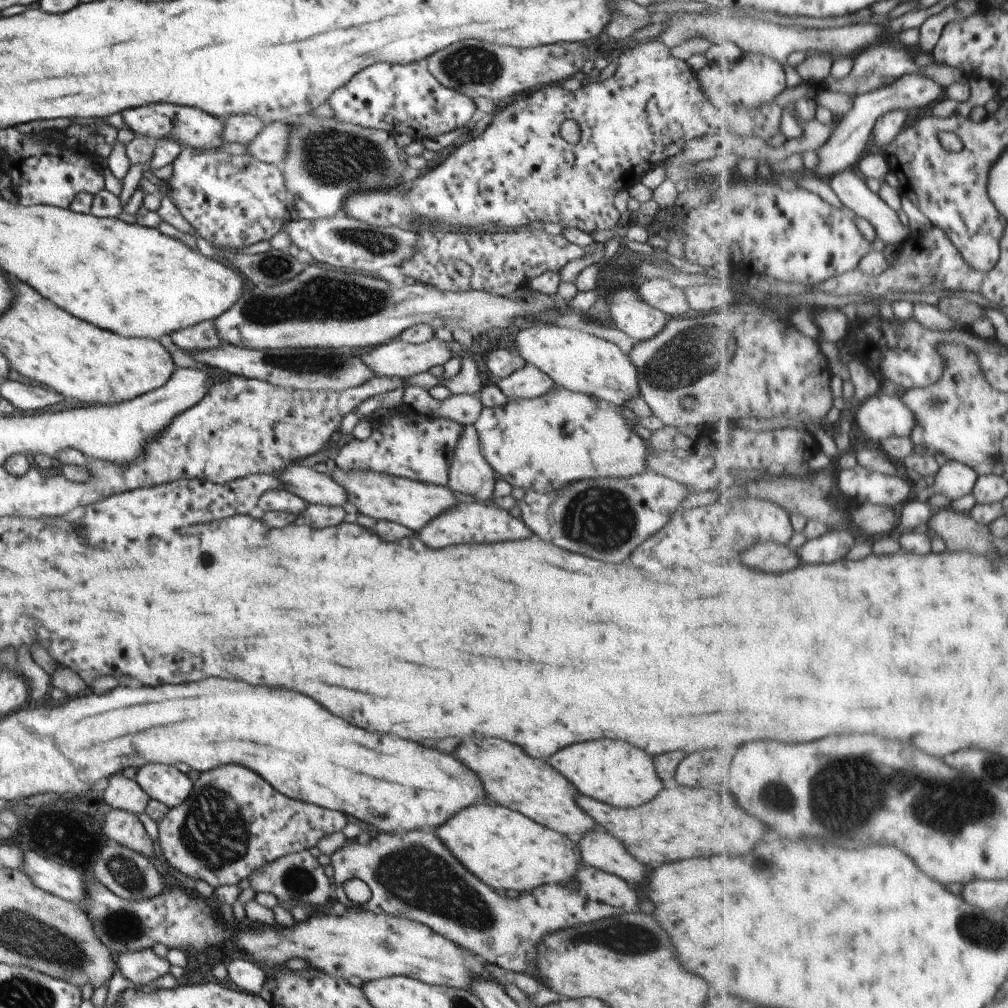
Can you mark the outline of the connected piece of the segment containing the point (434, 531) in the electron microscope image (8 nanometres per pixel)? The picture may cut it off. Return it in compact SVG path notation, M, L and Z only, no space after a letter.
M460 502L438 517L431 519L421 530L419 538L429 548L443 548L451 544L471 544L471 542L499 542L499 540L521 540L531 536L529 529L518 519L511 517L507 511L491 503Z

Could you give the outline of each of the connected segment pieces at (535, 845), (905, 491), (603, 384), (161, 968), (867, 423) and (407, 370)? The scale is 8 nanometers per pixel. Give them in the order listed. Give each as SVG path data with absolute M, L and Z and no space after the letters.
M491 800L473 803L463 812L455 812L455 816L447 820L447 824L437 826L433 834L475 878L493 890L529 892L541 885L561 887L574 879L577 866L585 866L571 837L542 827Z
M857 464L853 469L839 470L838 484L847 498L857 500L858 504L900 508L911 494L911 484L905 474L888 475Z
M547 325L519 330L513 344L516 353L527 365L542 370L558 387L591 395L622 407L626 400L638 394L636 368L613 342L581 330Z
M151 949L121 953L116 964L123 976L135 985L148 985L151 981L167 974L169 963L159 958Z
M876 391L853 414L860 431L875 442L893 435L910 437L917 427L917 417L899 396Z
M395 338L361 353L360 359L379 377L404 379L425 372L435 364L445 363L453 356L445 345L435 338L418 345Z

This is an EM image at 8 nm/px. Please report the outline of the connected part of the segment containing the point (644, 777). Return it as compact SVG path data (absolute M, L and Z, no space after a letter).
M593 740L571 744L551 754L547 758L547 764L564 776L577 793L617 808L638 807L650 801L665 785L655 774L653 762L649 756L645 756L645 752L635 746L629 746L627 742L617 740Z

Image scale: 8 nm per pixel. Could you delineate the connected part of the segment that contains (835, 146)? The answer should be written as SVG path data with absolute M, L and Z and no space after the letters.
M905 75L890 87L883 87L875 92L863 94L857 100L853 100L853 112L849 112L835 128L832 137L817 152L820 154L820 164L813 170L815 176L834 176L850 169L853 164L859 162L861 154L865 152L865 146L871 140L873 126L884 114L895 109L919 110L925 106L931 106L943 96L943 85L936 80L921 75Z

